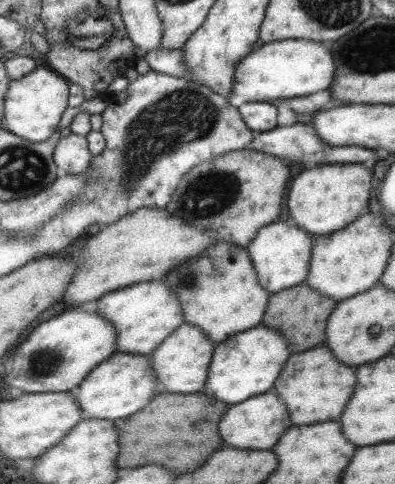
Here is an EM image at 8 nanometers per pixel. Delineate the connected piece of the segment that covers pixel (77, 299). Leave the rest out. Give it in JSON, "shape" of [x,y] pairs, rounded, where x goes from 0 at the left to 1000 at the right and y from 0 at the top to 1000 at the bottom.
{"shape":[[[380,428],[334,436],[281,465],[263,467],[220,496],[203,514],[203,548],[162,601],[159,620],[182,636],[197,636],[213,624],[248,620],[273,603],[344,583],[400,579],[420,570],[430,554],[478,541],[481,533],[511,525],[527,506],[557,498],[547,492],[547,479],[537,488],[537,479],[491,471],[451,446],[435,446],[425,434]]]}

